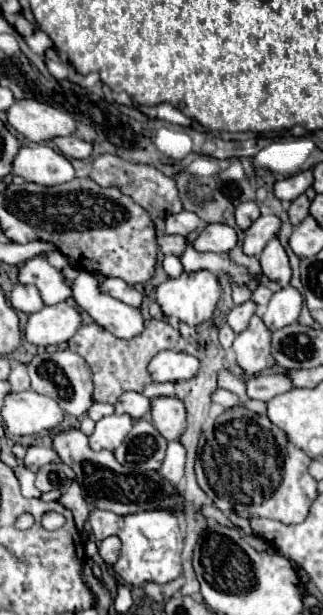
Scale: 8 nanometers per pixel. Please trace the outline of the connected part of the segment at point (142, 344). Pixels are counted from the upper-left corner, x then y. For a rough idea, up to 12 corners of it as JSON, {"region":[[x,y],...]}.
{"region":[[146,319],[130,341],[92,323],[68,349],[92,367],[94,401],[114,405],[152,383],[150,359],[178,327]]}

